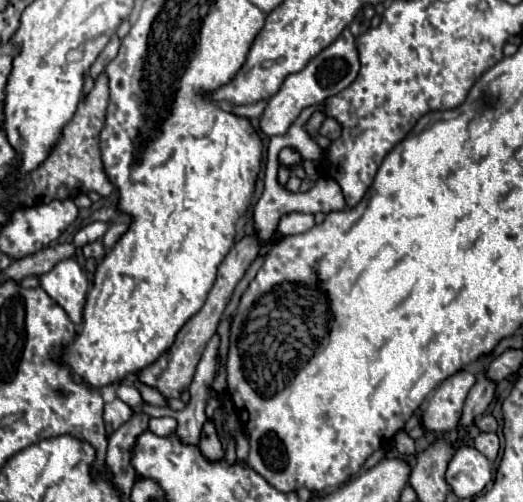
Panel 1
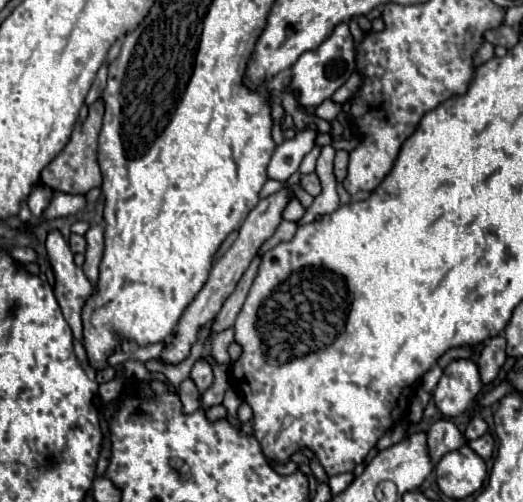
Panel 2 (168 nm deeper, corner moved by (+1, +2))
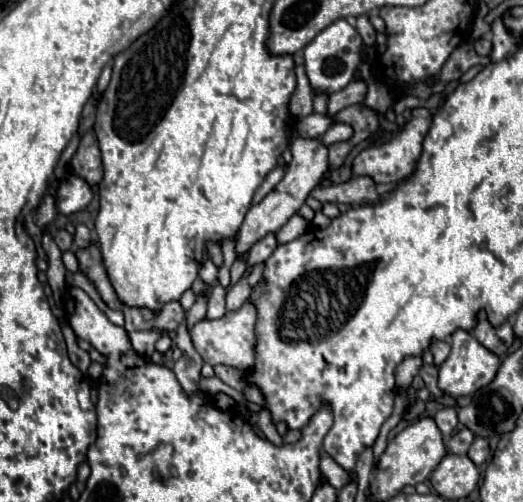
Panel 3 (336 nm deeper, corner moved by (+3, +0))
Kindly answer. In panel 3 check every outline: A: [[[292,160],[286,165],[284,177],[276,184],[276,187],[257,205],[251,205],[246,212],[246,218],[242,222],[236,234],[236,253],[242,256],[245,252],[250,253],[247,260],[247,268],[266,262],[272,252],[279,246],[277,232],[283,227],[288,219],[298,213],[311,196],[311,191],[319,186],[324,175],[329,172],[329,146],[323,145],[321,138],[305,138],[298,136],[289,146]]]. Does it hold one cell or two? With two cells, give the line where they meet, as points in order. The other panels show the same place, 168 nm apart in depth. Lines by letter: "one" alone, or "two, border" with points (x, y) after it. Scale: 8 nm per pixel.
A: two, border (276, 232), (266, 233), (249, 250)

